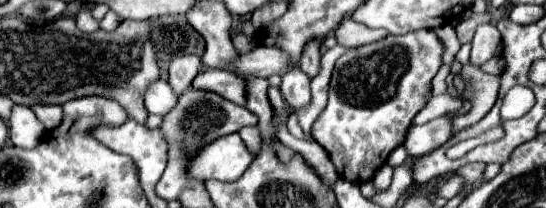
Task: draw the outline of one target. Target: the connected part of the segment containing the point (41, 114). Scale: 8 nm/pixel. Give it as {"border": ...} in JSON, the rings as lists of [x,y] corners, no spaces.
{"border":[[[35,104],[33,112],[45,124],[47,130],[53,130],[61,122],[61,105]]]}

